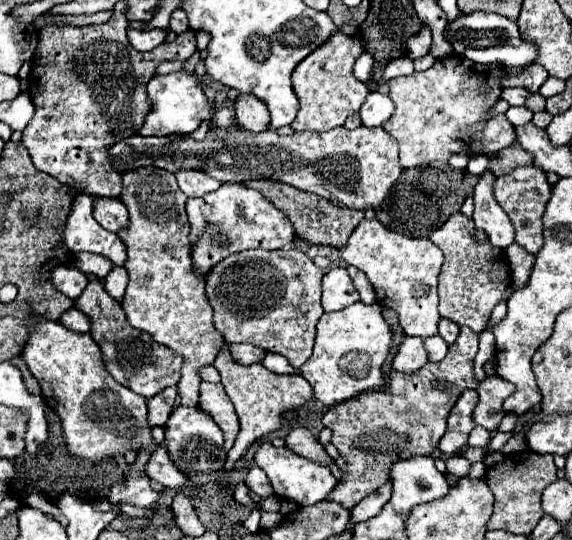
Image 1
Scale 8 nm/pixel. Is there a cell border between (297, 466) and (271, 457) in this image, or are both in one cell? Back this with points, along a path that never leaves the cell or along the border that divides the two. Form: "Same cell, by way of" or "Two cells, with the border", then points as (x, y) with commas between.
Same cell, by way of (284, 469)

